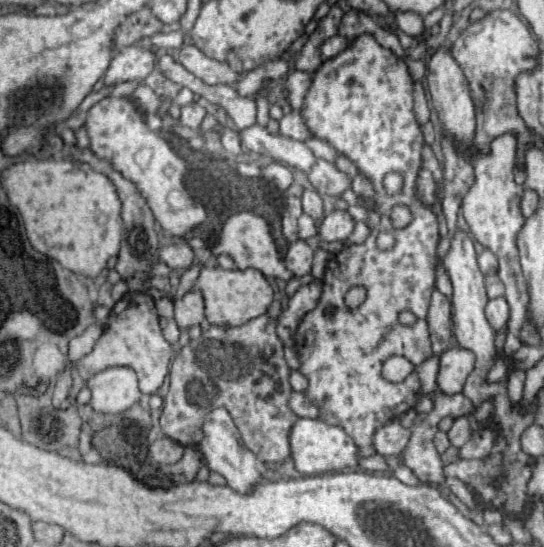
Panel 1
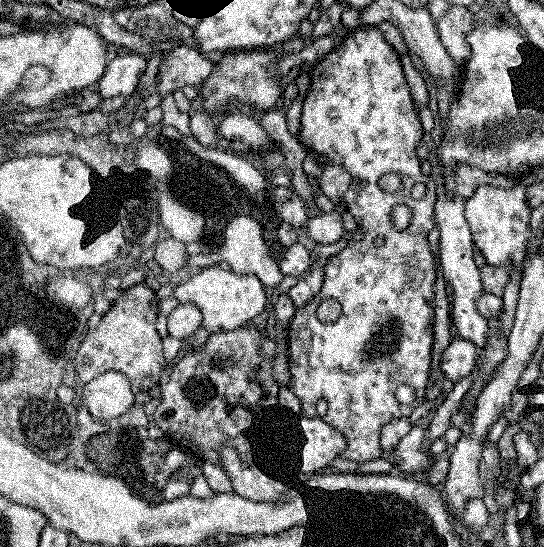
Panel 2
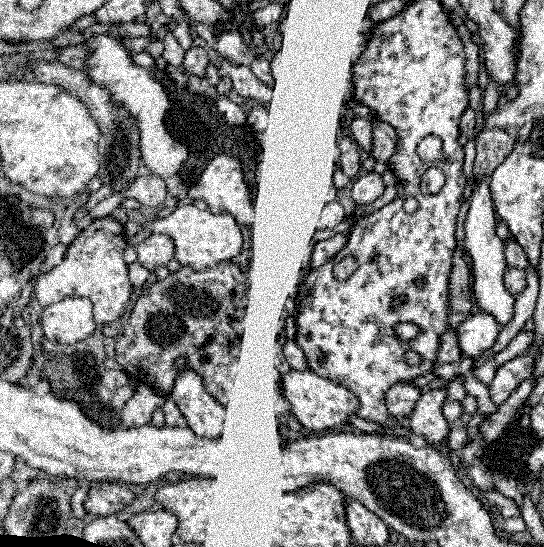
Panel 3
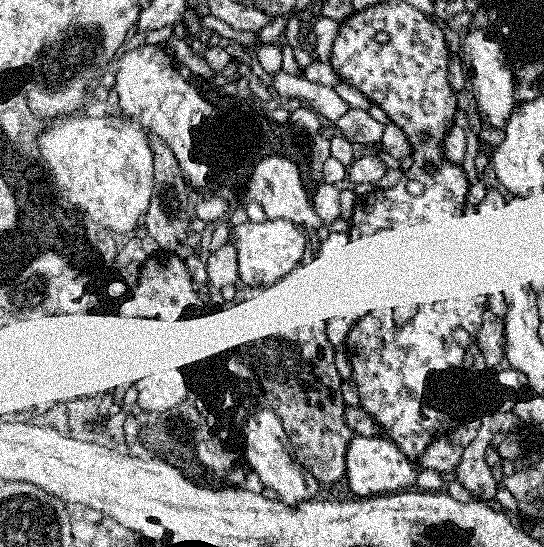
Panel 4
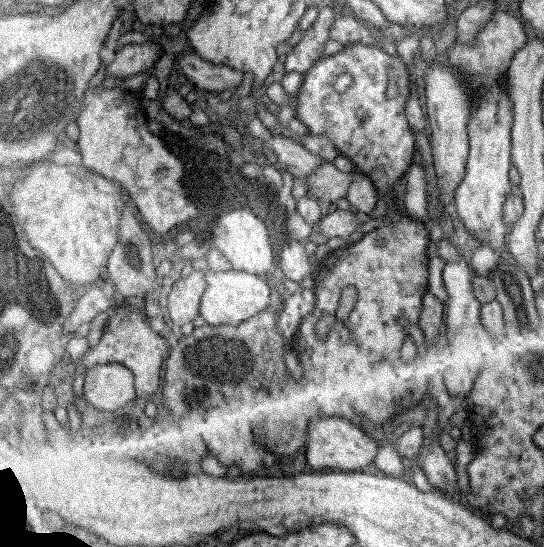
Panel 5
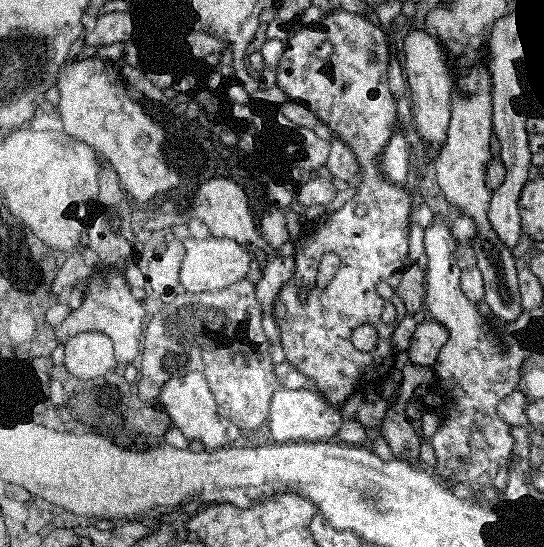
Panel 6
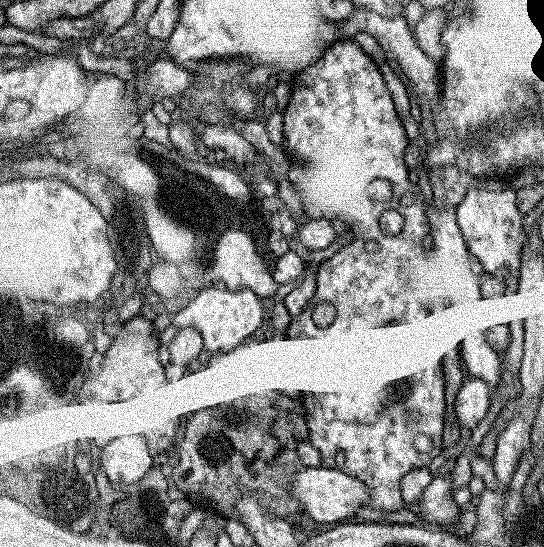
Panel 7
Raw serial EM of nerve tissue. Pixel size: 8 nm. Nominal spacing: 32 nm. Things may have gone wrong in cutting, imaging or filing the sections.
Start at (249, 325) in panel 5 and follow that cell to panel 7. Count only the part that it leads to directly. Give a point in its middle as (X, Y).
(244, 440)

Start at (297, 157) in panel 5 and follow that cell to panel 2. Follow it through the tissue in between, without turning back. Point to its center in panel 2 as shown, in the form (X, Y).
(243, 127)

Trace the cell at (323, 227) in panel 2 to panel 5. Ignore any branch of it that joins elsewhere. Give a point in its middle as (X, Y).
(341, 224)

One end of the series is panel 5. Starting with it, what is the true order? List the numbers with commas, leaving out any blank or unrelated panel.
5, 6, 4, 1, 3, 7, 2

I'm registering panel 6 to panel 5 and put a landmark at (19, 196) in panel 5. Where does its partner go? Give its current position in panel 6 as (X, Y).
(0, 163)

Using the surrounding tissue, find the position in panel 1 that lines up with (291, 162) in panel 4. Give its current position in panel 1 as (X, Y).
(264, 217)

